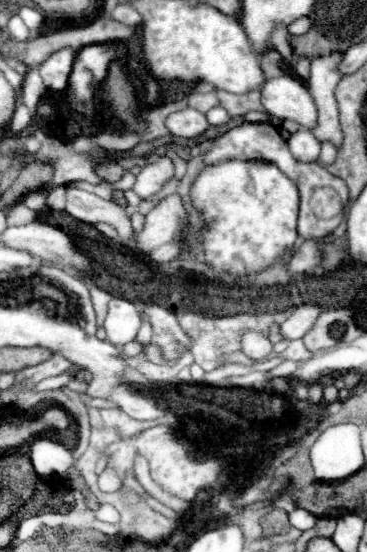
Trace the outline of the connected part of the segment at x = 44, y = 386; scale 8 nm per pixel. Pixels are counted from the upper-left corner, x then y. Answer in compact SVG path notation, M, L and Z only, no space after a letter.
M63 373L55 377L47 378L42 383L34 387L35 391L44 391L51 389L59 389L67 386L71 379L73 378L72 374Z

